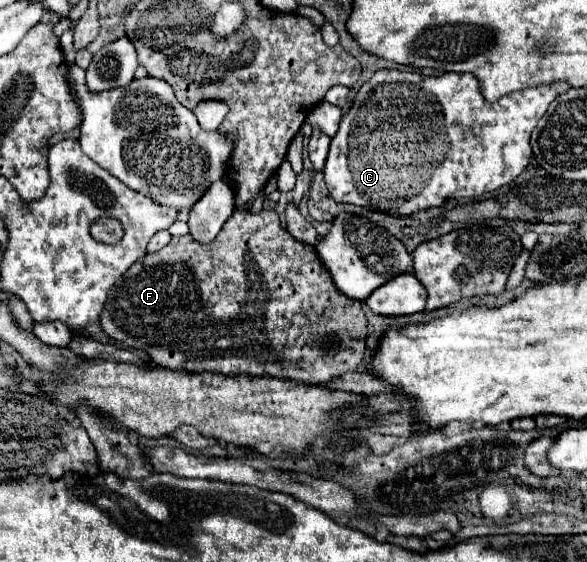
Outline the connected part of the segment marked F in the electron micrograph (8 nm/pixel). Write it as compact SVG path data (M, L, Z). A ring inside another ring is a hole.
M235 209L233 215L223 225L221 233L211 243L199 245L189 235L183 235L183 237L173 237L171 243L163 251L145 255L143 259L133 263L115 281L115 285L109 289L103 313L99 317L99 325L101 325L101 329L105 331L107 337L125 343L131 349L145 351L153 359L153 363L157 363L161 367L167 367L167 369L213 371L213 373L223 373L223 375L247 373L247 375L255 375L255 377L263 375L263 373L271 373L271 377L295 379L295 381L303 381L303 383L309 383L309 385L319 385L319 383L323 385L331 379L341 377L347 371L355 371L363 361L365 341L367 341L367 319L365 319L361 303L351 301L349 297L343 297L343 293L337 291L329 271L325 269L325 265L319 259L315 247L293 239L289 235L289 231L281 227L279 215L273 209L267 209L267 211L261 211L261 213L249 213L245 209ZM227 283L233 283L233 293L227 291Z

